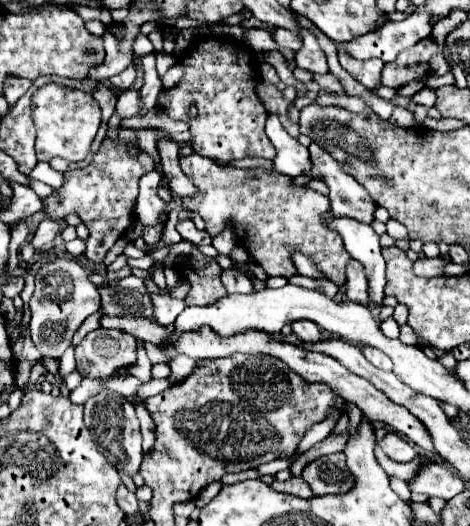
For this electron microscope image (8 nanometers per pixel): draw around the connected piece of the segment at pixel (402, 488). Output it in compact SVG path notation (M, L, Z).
M391 478L391 488L393 488L407 504L411 504L411 490L409 490L409 486L407 486L405 482L401 482L401 480L397 480L397 478Z

